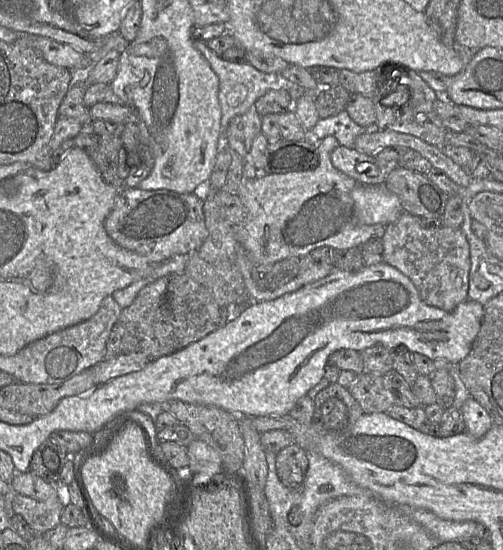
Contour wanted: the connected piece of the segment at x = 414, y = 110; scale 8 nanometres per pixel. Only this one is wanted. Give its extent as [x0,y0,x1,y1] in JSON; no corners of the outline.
[372,69,448,148]

